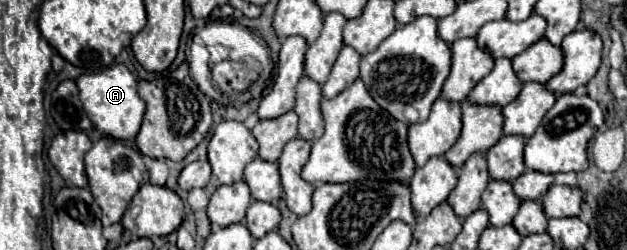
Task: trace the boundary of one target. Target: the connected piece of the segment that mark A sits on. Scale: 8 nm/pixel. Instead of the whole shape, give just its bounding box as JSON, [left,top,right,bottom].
[76,64,146,140]

